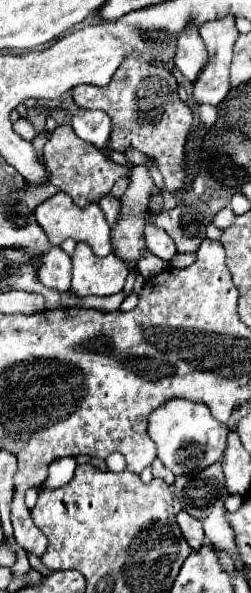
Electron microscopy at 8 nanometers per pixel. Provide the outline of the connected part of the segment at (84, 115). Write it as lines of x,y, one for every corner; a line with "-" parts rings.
81,108
81,110
71,118
71,126
73,126
75,134
77,134
81,140
93,144
93,146
99,148
99,150
105,150
107,156
109,156
113,162
117,162
117,164
127,164
129,170
131,170
133,164
127,162
121,152
115,152
115,150
111,150
111,146
109,146
111,120
109,120
109,116
107,116
105,112
99,112
99,110
83,110
83,108

